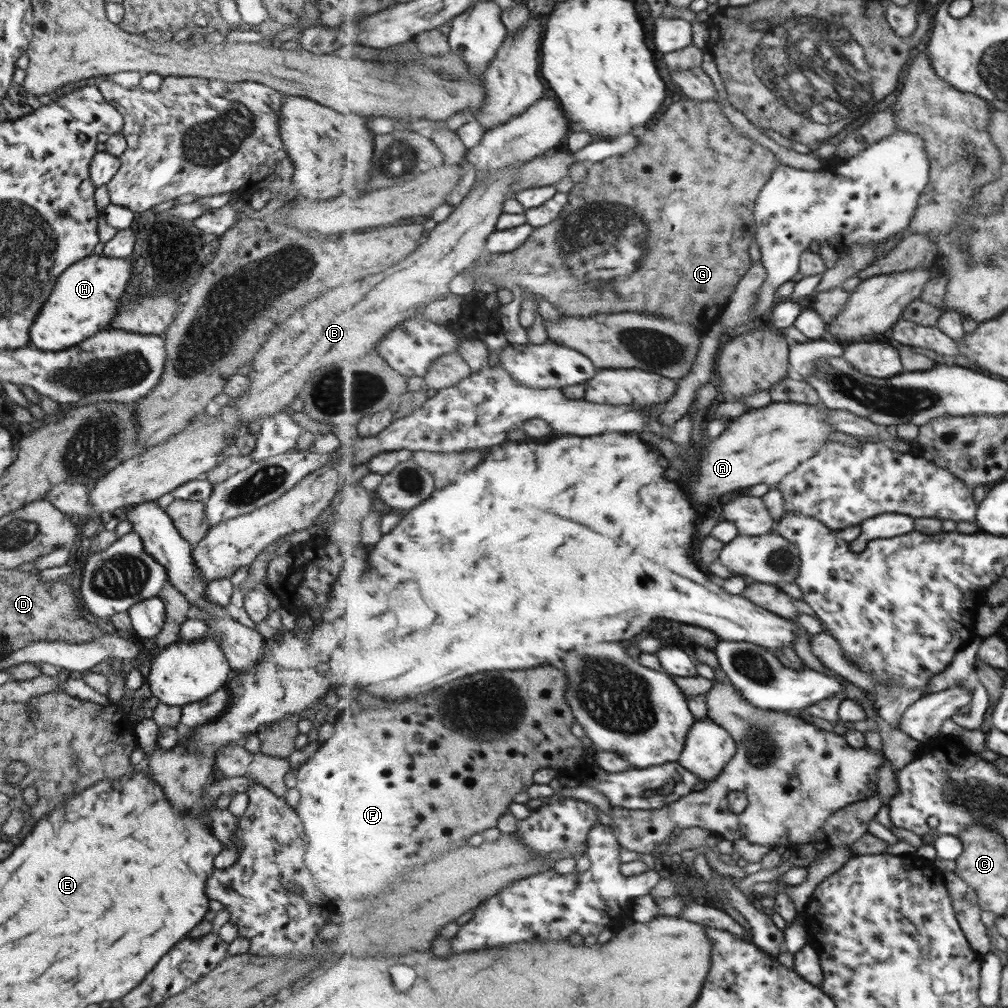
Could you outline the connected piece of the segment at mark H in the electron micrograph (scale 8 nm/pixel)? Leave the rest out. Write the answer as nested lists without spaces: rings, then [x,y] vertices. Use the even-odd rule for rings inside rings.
[[[91,254],[70,264],[57,277],[53,292],[29,328],[29,346],[45,352],[59,352],[105,331],[115,315],[118,300],[126,294],[129,280],[130,258]]]

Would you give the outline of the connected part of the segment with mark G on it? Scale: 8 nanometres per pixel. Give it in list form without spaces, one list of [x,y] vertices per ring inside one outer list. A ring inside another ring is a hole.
[[[686,96],[671,104],[659,120],[655,120],[655,124],[651,124],[638,137],[638,145],[632,151],[618,154],[618,156],[620,158],[618,164],[620,165],[614,168],[609,168],[599,162],[603,168],[599,185],[588,186],[583,181],[574,184],[570,191],[567,192],[569,202],[559,212],[559,216],[553,222],[550,222],[549,225],[535,229],[529,240],[521,248],[513,252],[495,253],[494,258],[490,262],[486,262],[482,266],[475,265],[475,267],[466,269],[465,273],[473,275],[478,284],[487,281],[492,283],[498,282],[500,283],[500,285],[497,285],[499,288],[507,287],[509,289],[514,284],[518,285],[522,290],[527,290],[538,296],[539,299],[551,302],[553,306],[557,306],[564,318],[587,318],[596,315],[634,312],[637,314],[658,315],[659,318],[673,318],[675,322],[690,323],[691,326],[697,327],[703,336],[711,334],[711,328],[723,319],[723,312],[727,310],[732,294],[736,293],[737,285],[752,267],[753,260],[750,248],[753,242],[755,242],[756,222],[754,220],[754,212],[756,201],[762,192],[762,188],[770,181],[775,169],[779,168],[781,163],[775,159],[775,154],[771,150],[763,148],[763,146],[755,143],[755,141],[751,141],[737,128],[734,128],[733,124],[730,124],[729,120],[725,117],[721,105],[718,105],[717,102],[714,100],[699,101]],[[588,187],[593,188],[597,194],[585,197],[583,190]],[[649,230],[653,232],[653,236],[649,238],[649,244],[647,244]],[[643,274],[647,274],[647,278],[651,278],[651,274],[655,274],[655,281],[647,282],[647,286],[643,286],[643,290],[639,290],[639,282],[643,282]]]

